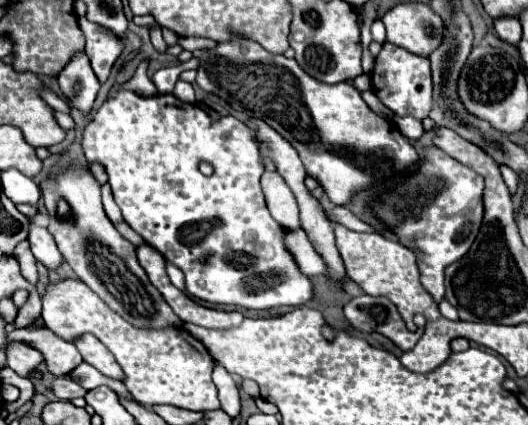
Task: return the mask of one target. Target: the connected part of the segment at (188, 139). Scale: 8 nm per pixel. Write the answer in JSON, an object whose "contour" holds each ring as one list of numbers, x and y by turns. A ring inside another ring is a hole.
{"contour":[[120,91,116,97,104,101,94,121,88,123,82,147,88,163,100,163,106,169,124,221,186,275,188,295,244,309,272,309,314,299,314,283,300,271,294,255,284,245,288,229,276,223,266,207,260,189,264,167,246,123,232,115,212,119,202,107,182,103,174,95,140,97,132,91],[200,161,214,167,212,177,200,175]]}

